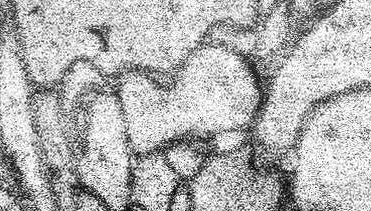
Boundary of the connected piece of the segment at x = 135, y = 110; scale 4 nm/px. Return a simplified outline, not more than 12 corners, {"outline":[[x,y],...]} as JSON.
{"outline":[[204,43],[173,74],[117,78],[128,147],[249,130],[263,82]]}

